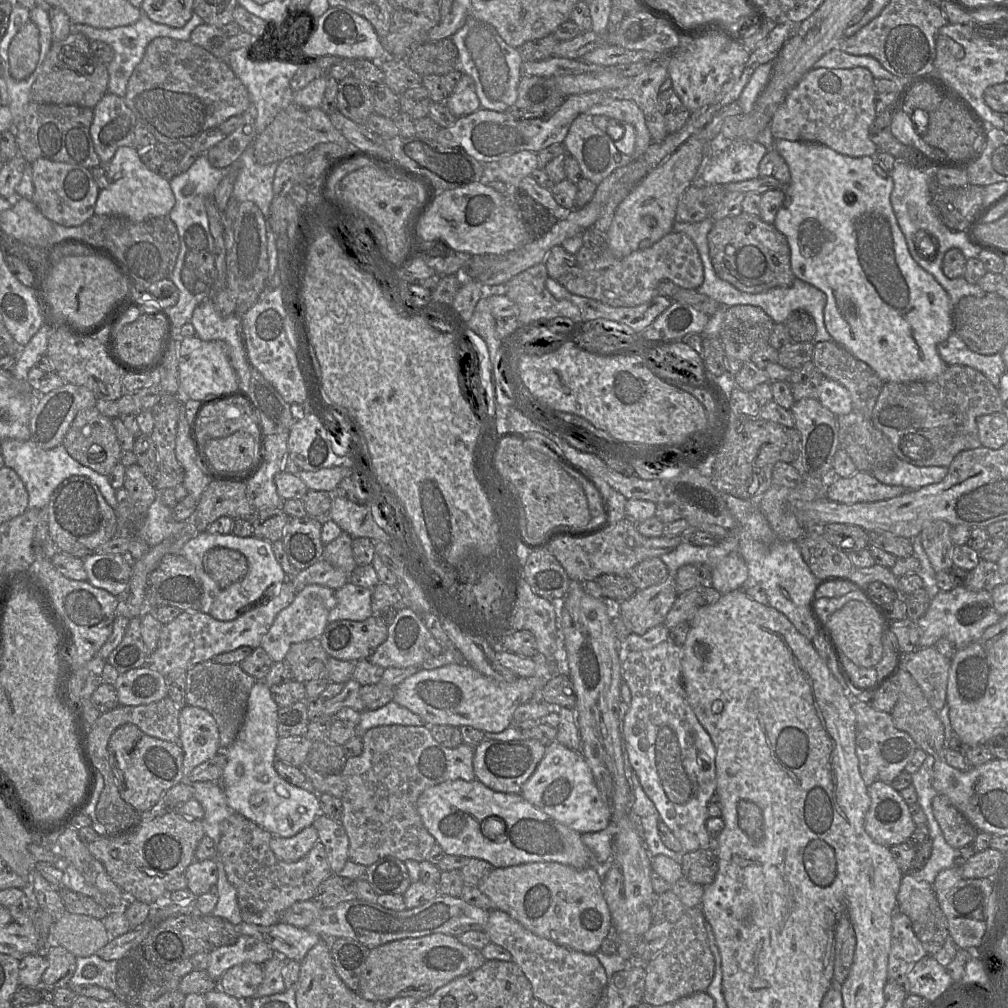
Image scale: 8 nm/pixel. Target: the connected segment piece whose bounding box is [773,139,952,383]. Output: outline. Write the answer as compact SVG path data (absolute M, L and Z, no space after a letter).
M775 139L773 147L784 159L790 172L790 182L783 190L785 200L776 214L773 226L785 236L788 242L790 267L795 278L814 286L825 294L824 325L832 340L870 366L884 383L931 381L937 378L948 366L939 356L937 347L952 333L952 305L946 291L931 274L923 270L913 260L908 251L904 235L899 228L890 202L893 190L891 175L878 165L878 160L875 157L854 158L846 156L820 143Z

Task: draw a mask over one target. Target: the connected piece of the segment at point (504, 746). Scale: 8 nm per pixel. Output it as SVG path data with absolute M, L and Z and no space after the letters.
M485 739L475 747L473 757L475 777L496 792L520 794L522 786L536 770L545 755L545 751L546 745L535 739L510 741Z

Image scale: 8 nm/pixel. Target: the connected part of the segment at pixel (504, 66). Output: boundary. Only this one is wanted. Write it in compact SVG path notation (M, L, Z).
M467 17L464 25L450 38L458 50L457 69L471 76L475 82L476 94L481 108L496 112L506 112L517 100L518 85L523 76L522 58L517 48L509 46L498 34L496 29L483 21Z

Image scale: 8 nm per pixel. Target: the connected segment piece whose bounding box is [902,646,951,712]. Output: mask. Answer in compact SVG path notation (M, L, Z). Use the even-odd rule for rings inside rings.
M934 646L918 648L906 653L903 659L903 668L910 673L916 681L930 706L939 712L946 704L947 683L951 659L943 656Z

